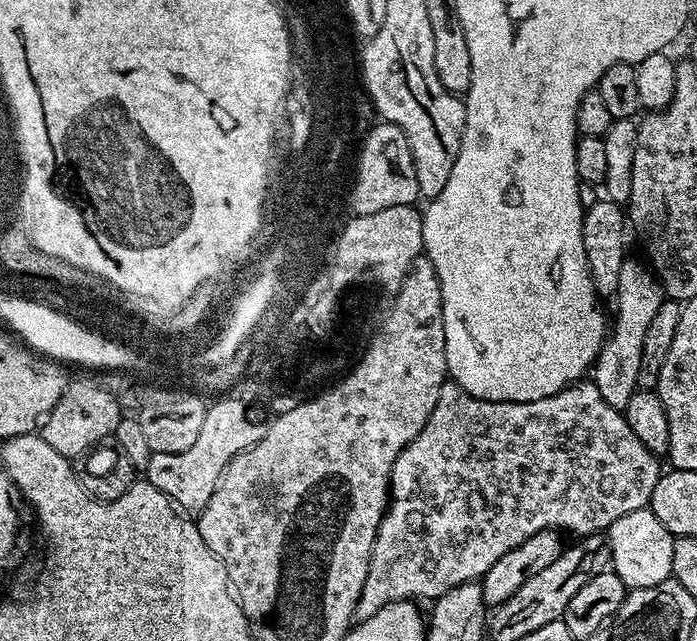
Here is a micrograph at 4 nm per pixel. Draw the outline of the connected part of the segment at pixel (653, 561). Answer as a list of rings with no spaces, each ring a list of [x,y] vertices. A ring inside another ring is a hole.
[[[651,507],[622,514],[618,522],[608,527],[606,535],[612,551],[611,571],[622,578],[625,589],[658,586],[658,582],[672,576],[674,537],[670,530],[666,530],[666,526],[662,526],[662,522],[658,522]]]

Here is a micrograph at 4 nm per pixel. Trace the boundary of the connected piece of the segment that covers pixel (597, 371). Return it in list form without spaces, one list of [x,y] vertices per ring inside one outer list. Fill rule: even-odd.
[[[625,258],[622,271],[618,274],[618,290],[614,294],[616,300],[616,317],[611,317],[604,344],[597,354],[590,369],[590,379],[598,386],[598,394],[606,406],[614,406],[623,410],[626,402],[637,392],[638,365],[642,363],[642,342],[646,339],[646,330],[658,314],[658,306],[666,299],[664,287],[657,279],[647,263],[639,264],[632,258]]]

